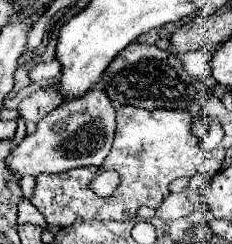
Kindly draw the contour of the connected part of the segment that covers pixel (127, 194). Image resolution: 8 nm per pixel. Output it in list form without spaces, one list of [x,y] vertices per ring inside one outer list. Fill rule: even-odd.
[[[124,105],[116,113],[116,123],[118,125],[116,125],[112,151],[104,159],[102,167],[80,167],[80,169],[70,169],[66,173],[56,173],[56,175],[42,173],[42,175],[36,177],[36,189],[34,189],[34,195],[32,195],[30,203],[46,217],[48,225],[66,227],[66,225],[72,225],[76,219],[84,219],[84,221],[88,221],[88,219],[98,219],[98,221],[126,221],[126,219],[132,219],[136,215],[136,209],[142,207],[142,205],[158,207],[170,195],[168,185],[176,177],[194,177],[198,173],[198,167],[208,157],[208,151],[204,151],[200,147],[198,137],[192,133],[194,115],[190,111],[182,111],[182,109],[154,109],[154,111],[148,111],[148,109],[138,109],[138,107]],[[102,171],[116,171],[120,175],[120,183],[118,183],[114,195],[110,195],[110,197],[98,197],[90,189],[90,181]]]

